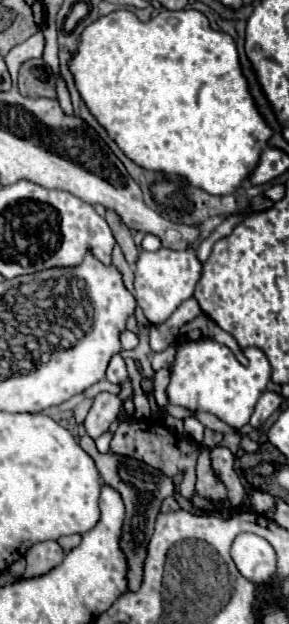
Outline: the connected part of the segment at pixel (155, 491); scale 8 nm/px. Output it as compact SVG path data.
M84 434L80 438L80 446L94 458L96 468L98 468L104 484L114 488L124 500L126 516L124 516L124 526L122 526L122 534L120 534L120 548L122 548L126 560L128 560L128 570L126 570L128 590L126 592L136 592L140 588L140 584L142 584L146 548L148 548L148 542L150 542L152 532L154 532L154 522L156 522L156 516L160 512L160 504L162 504L162 500L166 496L174 494L174 482L172 482L172 478L168 478L160 470L156 470L156 468L152 468L152 466L148 466L148 464L144 464L140 460L120 456L120 454L114 454L114 452L100 454L96 450L94 440L88 434Z

